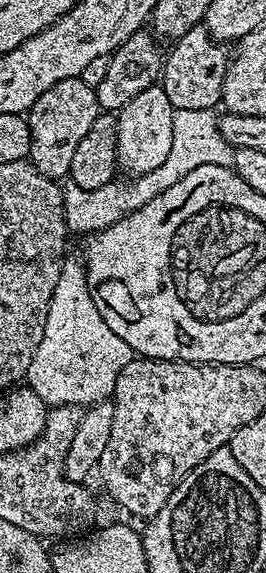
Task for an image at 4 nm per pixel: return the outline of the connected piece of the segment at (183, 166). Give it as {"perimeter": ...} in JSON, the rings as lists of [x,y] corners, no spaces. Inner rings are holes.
{"perimeter":[[[176,110],[173,116],[173,144],[169,148],[169,156],[153,172],[132,177],[131,187],[127,190],[127,198],[111,198],[111,186],[82,190],[77,184],[68,181],[63,190],[63,211],[67,217],[68,231],[87,230],[94,232],[112,226],[125,215],[132,214],[137,208],[149,204],[153,196],[161,196],[165,188],[173,188],[177,180],[189,176],[193,168],[201,168],[201,164],[217,164],[233,167],[234,148],[221,136],[216,115],[209,110]]]}

